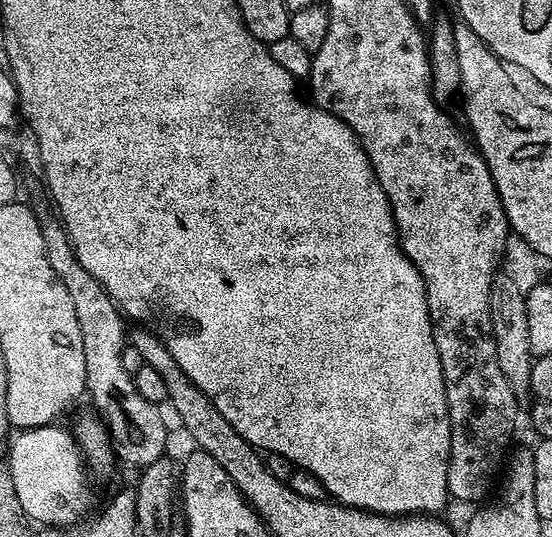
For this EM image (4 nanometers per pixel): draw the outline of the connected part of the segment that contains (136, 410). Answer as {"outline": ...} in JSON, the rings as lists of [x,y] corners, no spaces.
{"outline":[[[54,213],[51,214],[38,215],[39,227],[45,240],[45,256],[49,256],[49,266],[65,284],[73,299],[73,308],[77,311],[77,324],[81,324],[81,344],[85,344],[86,393],[89,398],[91,394],[91,402],[96,406],[94,409],[111,435],[118,461],[128,462],[136,468],[153,464],[168,453],[167,422],[159,411],[162,409],[156,403],[145,400],[145,396],[137,392],[133,375],[125,372],[121,360],[121,352],[129,344],[129,326],[125,315],[102,284],[93,280],[85,268],[81,268],[67,229]]]}

